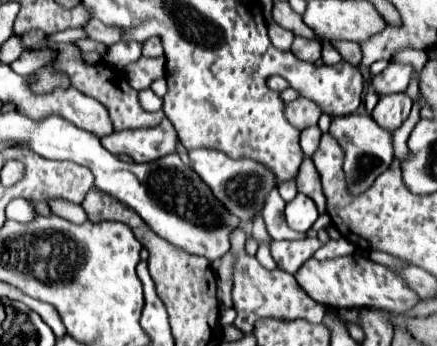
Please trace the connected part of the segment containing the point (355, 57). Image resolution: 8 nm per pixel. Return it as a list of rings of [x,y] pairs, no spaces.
[[[333,42],[333,46],[341,52],[343,60],[359,66],[359,62],[361,62],[361,48],[359,48],[359,44],[355,44],[355,42]]]

